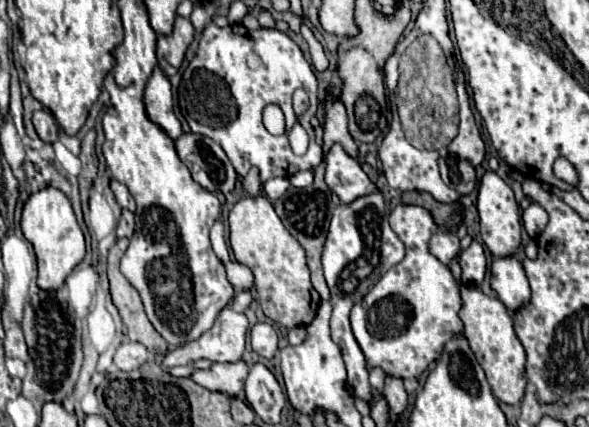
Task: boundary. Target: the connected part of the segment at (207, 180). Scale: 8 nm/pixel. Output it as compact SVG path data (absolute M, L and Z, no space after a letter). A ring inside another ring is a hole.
M184 133L180 139L176 139L176 151L182 163L190 169L192 179L206 191L230 193L236 183L236 171L232 169L224 149L220 149L220 145L204 143L206 139L208 137L204 135Z

